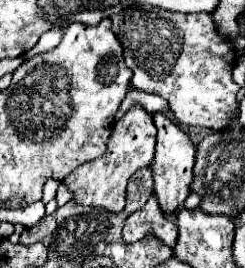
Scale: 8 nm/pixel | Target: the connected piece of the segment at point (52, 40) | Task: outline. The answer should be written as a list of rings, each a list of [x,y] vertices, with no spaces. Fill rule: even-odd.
[[[53,26],[51,30],[47,30],[47,32],[39,38],[39,42],[33,46],[33,50],[29,50],[29,52],[25,54],[25,58],[31,58],[31,56],[37,56],[37,54],[41,54],[41,52],[53,50],[53,48],[61,42],[61,36],[63,36],[63,30],[61,30],[59,26]]]

